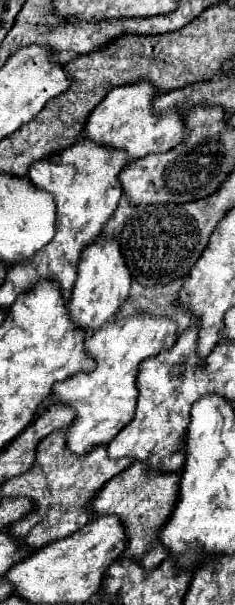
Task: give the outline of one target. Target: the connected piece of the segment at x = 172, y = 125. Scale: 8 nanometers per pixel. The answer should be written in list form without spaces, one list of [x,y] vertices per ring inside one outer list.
[[[138,80],[128,86],[116,86],[90,114],[82,138],[92,138],[98,144],[126,150],[130,158],[144,158],[146,154],[160,154],[172,150],[184,140],[184,114],[178,110],[156,112],[152,108],[154,98],[156,88],[148,80]]]

